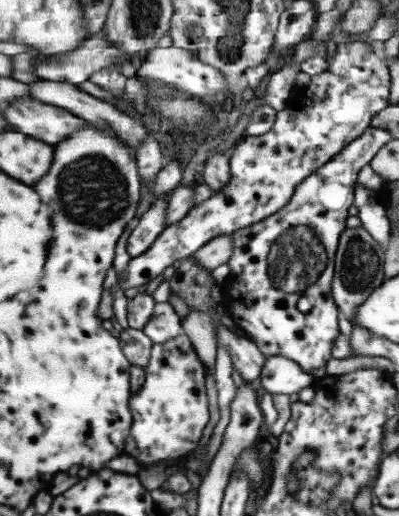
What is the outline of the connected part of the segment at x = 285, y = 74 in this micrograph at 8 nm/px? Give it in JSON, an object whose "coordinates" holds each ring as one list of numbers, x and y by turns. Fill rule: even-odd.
{"coordinates":[[299,64,284,65,281,69,271,75,265,90,265,103,272,108,284,110,289,106,288,98,296,89,296,74,300,74,302,68]]}

